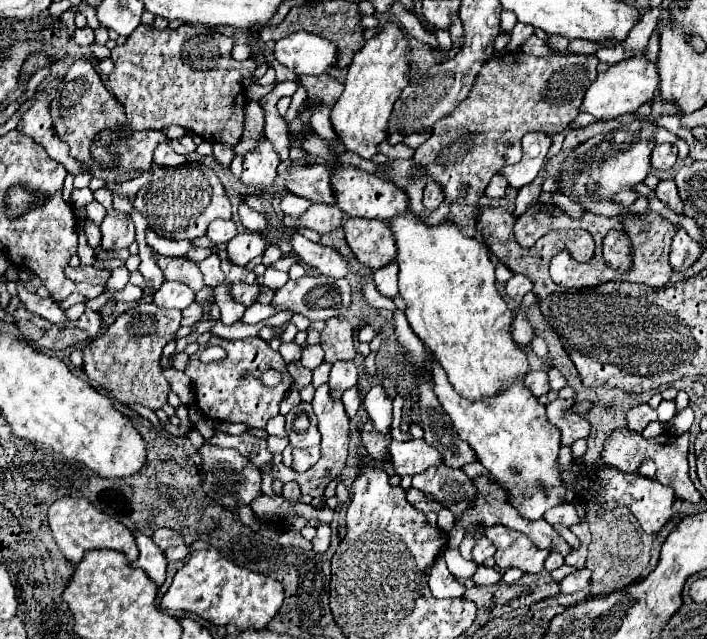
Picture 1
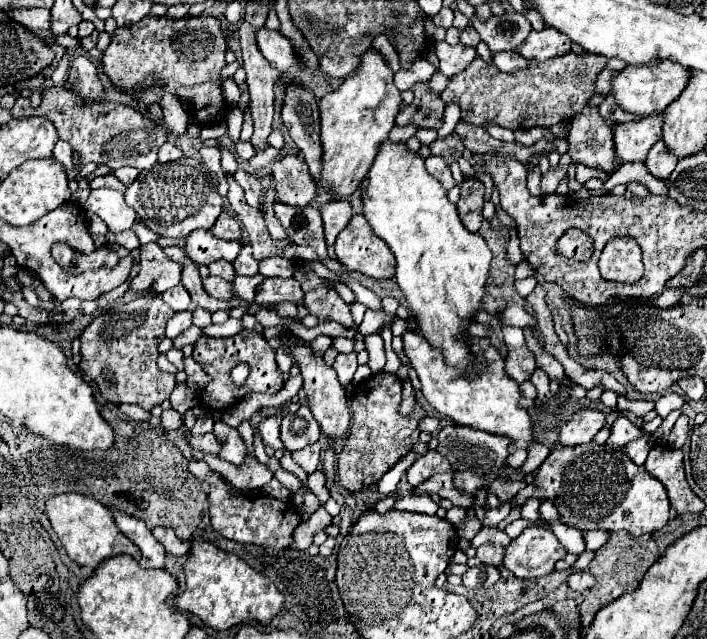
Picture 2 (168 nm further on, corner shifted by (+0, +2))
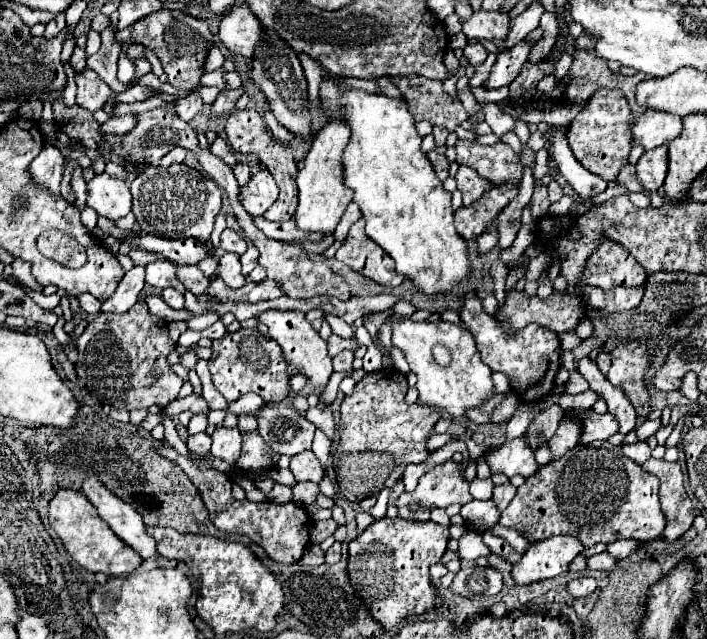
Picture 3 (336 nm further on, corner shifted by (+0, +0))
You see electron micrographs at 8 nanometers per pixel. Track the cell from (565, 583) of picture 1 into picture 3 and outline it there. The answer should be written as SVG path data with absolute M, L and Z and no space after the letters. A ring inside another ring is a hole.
M575 578L567 584L567 592L573 596L573 598L585 598L589 596L593 590L597 588L597 580L595 578Z

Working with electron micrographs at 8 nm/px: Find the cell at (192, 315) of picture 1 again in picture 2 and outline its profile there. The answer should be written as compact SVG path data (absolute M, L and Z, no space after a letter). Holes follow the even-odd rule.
M183 310L183 312L175 312L175 316L169 320L167 324L167 336L169 338L175 338L179 336L181 332L185 332L187 328L191 328L191 318L193 318L193 312L189 310Z

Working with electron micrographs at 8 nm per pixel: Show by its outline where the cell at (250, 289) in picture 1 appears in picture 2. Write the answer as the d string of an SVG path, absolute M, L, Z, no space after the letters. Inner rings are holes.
M207 276L203 280L203 288L207 290L207 294L211 294L213 298L217 300L225 300L225 302L231 302L235 298L235 292L233 292L233 282L227 282L227 280L221 280L217 276Z

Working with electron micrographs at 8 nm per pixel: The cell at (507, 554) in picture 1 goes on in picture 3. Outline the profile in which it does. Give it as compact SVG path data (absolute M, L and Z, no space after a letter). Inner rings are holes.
M553 536L529 546L521 562L511 570L517 584L533 584L567 572L569 562L581 554L585 546L575 536Z

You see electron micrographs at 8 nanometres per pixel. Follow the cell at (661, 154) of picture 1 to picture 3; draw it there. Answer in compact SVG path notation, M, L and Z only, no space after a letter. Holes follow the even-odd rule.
M667 146L647 150L637 162L637 180L647 192L657 192L667 174Z

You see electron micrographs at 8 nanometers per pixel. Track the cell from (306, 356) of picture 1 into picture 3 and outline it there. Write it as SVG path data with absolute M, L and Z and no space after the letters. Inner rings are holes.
M325 312L323 318L325 318L325 322L331 326L331 330L333 330L335 334L339 334L339 336L343 336L343 338L349 338L349 336L351 336L353 328L351 328L343 318L333 316L333 314L327 314L327 312Z

